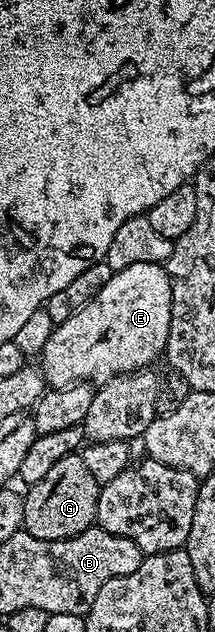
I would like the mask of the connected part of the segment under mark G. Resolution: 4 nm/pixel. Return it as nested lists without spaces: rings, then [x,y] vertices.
[[[79,454],[61,458],[42,482],[31,485],[24,496],[24,527],[34,538],[69,540],[96,524],[101,485],[94,482]]]

